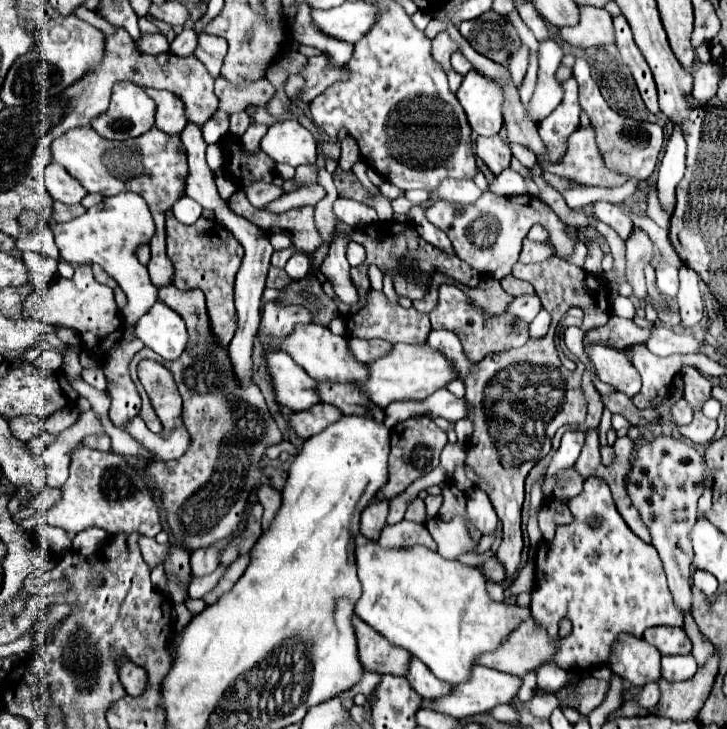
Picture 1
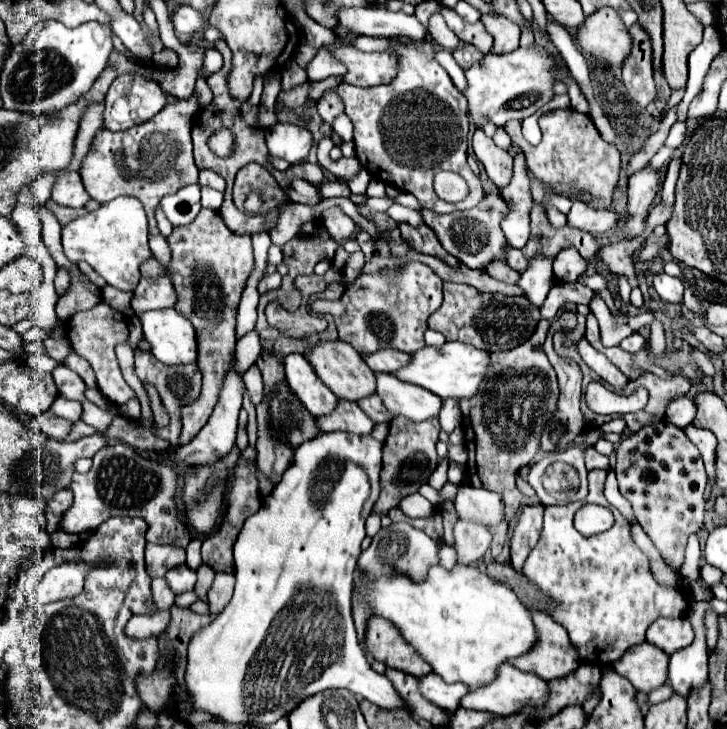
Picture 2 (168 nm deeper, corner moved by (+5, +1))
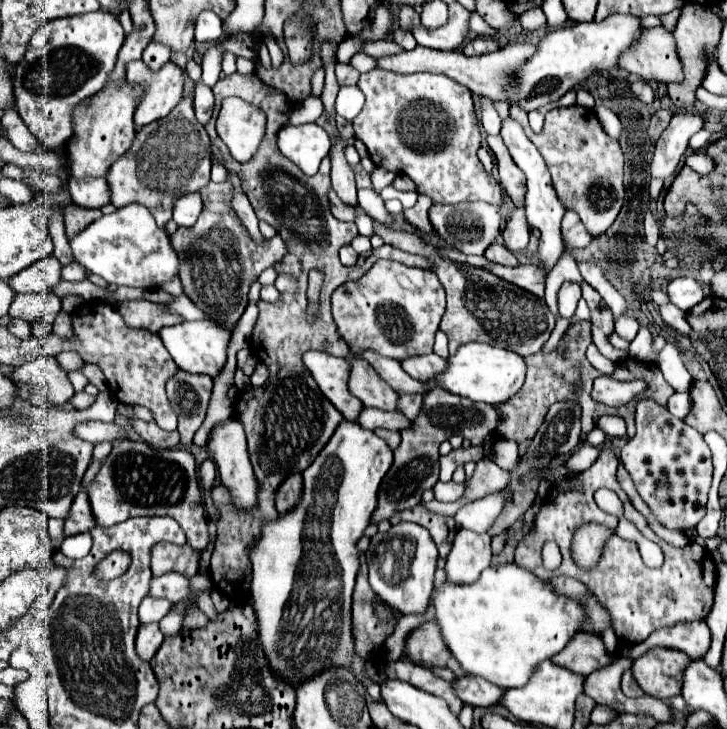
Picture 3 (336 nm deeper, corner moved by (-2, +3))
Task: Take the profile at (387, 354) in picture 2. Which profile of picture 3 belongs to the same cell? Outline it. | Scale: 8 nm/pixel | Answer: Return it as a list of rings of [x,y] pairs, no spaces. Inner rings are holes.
[[[435,352],[433,354],[423,354],[423,356],[409,356],[409,358],[401,360],[401,368],[409,376],[421,378],[423,382],[433,378],[433,374],[437,374],[437,370],[441,370],[441,366],[445,366],[445,360],[439,358]]]

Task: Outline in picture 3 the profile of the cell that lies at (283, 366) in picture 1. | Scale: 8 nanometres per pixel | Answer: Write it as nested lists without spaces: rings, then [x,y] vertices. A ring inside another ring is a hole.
[[[309,350],[303,354],[303,364],[311,372],[325,398],[343,414],[345,420],[355,420],[363,404],[347,390],[349,362],[345,358],[331,356],[327,352]]]

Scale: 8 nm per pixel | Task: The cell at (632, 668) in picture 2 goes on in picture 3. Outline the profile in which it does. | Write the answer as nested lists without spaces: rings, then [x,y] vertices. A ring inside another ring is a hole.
[[[651,648],[633,660],[631,672],[645,694],[667,700],[681,694],[681,670],[689,664],[689,656],[671,648]]]

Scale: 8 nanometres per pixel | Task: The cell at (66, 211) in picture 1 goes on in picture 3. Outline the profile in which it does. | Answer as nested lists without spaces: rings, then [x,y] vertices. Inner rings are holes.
[[[69,204],[63,208],[63,216],[65,216],[67,238],[71,238],[71,234],[77,234],[77,230],[83,230],[85,226],[89,226],[89,222],[101,218],[101,210],[89,210],[89,208]]]

